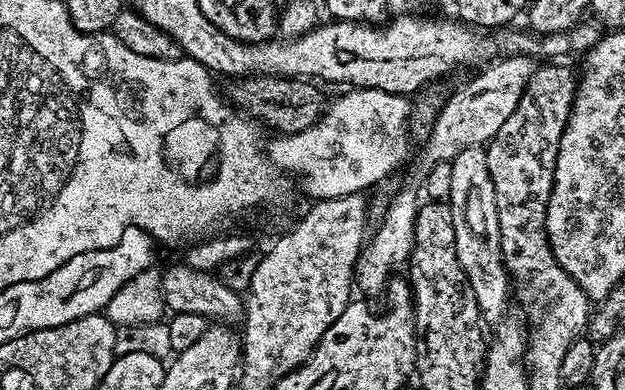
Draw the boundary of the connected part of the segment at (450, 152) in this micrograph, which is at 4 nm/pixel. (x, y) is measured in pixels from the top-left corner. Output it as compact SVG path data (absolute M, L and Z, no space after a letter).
M507 55L506 59L484 69L478 76L458 89L441 105L437 119L431 126L429 136L414 162L407 165L402 186L393 196L380 226L372 240L367 241L358 256L355 266L355 281L366 292L381 293L396 266L402 267L409 261L414 246L415 218L420 205L420 195L425 187L429 172L436 164L451 162L456 155L468 147L487 145L500 130L505 120L512 116L513 109L520 102L524 88L537 70L538 62L526 55Z

